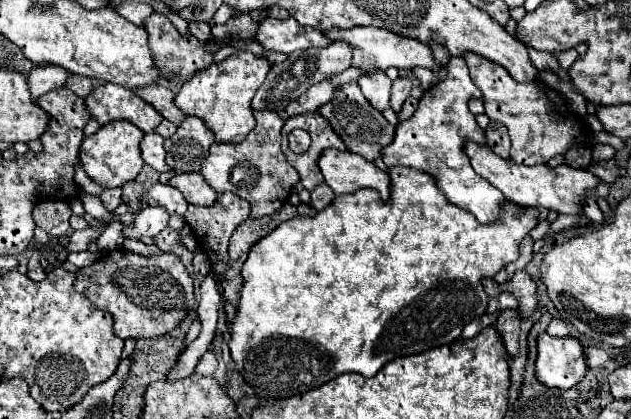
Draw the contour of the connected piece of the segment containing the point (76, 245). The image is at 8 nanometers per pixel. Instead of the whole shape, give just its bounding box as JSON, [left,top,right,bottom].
[65,225,103,251]

